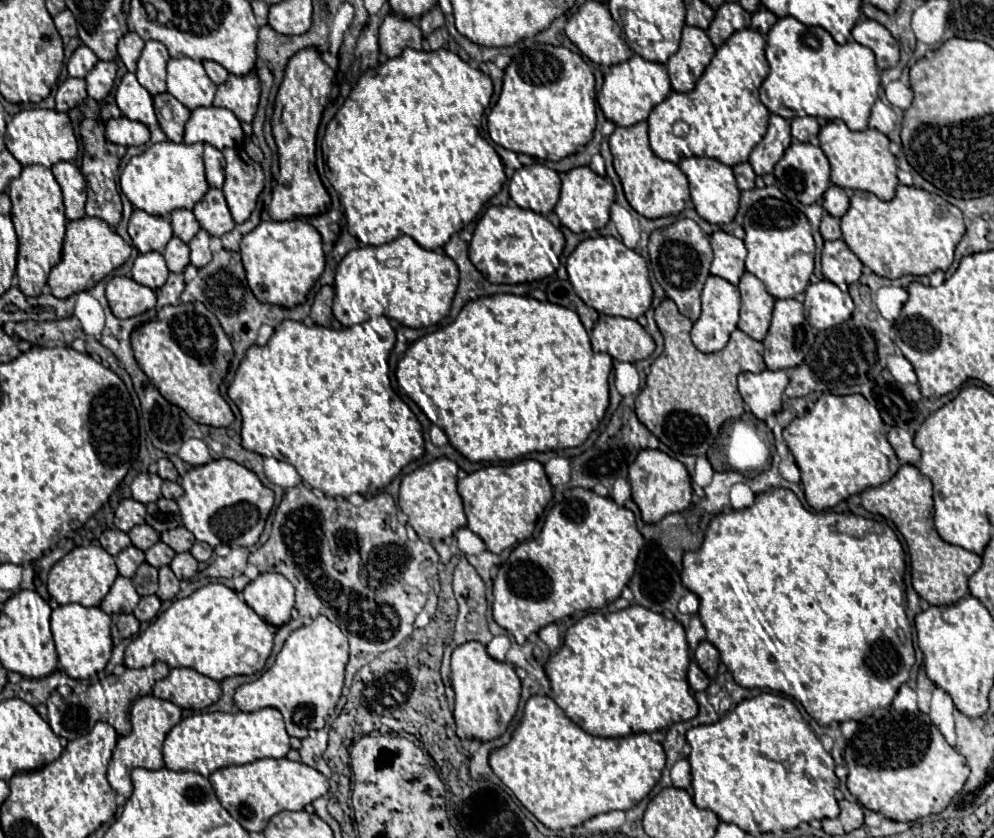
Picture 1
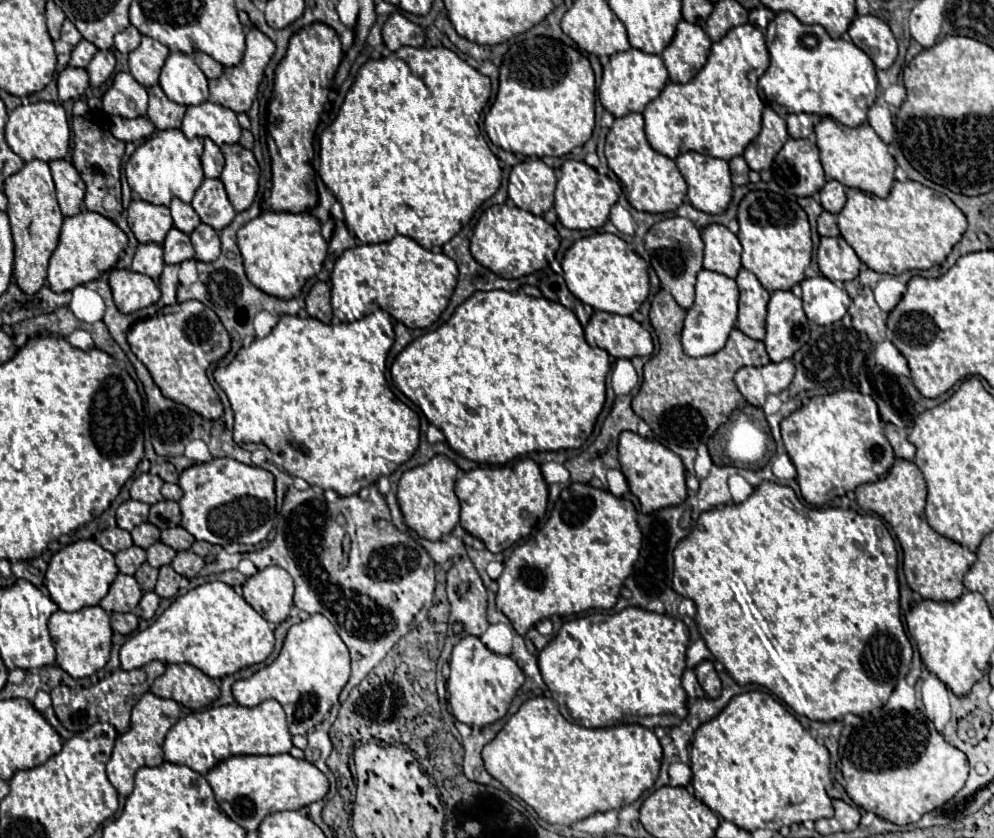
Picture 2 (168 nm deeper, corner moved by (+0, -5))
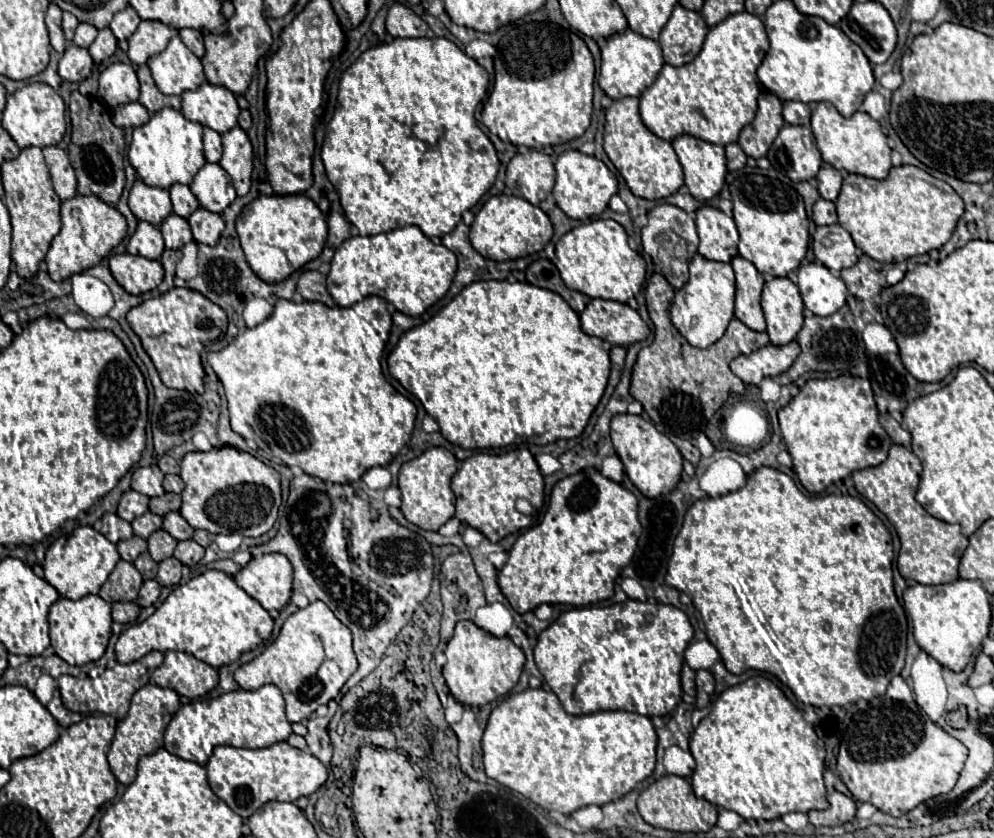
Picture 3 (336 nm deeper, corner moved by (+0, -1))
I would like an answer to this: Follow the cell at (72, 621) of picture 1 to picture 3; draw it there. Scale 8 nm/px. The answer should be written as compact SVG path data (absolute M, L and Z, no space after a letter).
M86 595L80 601L58 599L50 607L48 621L50 621L52 649L68 665L86 665L86 663L98 661L104 655L110 639L112 617L110 617L110 603L106 603L98 595Z

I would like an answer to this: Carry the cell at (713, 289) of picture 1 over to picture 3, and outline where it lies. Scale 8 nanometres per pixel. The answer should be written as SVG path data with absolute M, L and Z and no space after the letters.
M694 255L690 263L690 279L684 289L676 291L676 297L670 305L672 325L692 347L710 347L726 331L728 323L734 317L734 271L730 263L708 261L702 255Z

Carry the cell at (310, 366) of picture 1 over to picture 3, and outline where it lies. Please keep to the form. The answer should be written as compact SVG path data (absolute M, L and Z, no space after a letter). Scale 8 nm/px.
M366 297L362 303L356 303L354 307L326 307L324 303L294 303L288 299L278 299L274 313L260 325L246 329L244 333L240 333L228 347L224 347L218 353L208 353L208 363L212 365L214 373L218 375L218 379L224 385L226 391L226 399L228 399L228 411L230 411L230 425L236 433L242 433L242 423L252 427L254 433L272 449L274 457L280 457L286 465L290 467L300 467L304 473L318 477L322 481L330 481L330 483L352 483L358 481L368 469L378 467L378 465L388 465L392 461L392 457L410 441L412 429L414 429L414 419L416 419L416 407L414 403L400 395L384 377L382 373L382 353L384 353L384 345L388 341L390 335L390 327L392 327L392 317L388 311L388 303L382 297Z

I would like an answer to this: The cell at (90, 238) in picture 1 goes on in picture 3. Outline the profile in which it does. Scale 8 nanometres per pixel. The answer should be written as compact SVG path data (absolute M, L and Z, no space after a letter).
M76 195L68 201L62 201L62 229L54 237L50 251L46 255L48 275L54 281L64 281L76 273L82 273L98 265L126 235L126 219L116 211L116 207L106 205L96 199L96 195L84 197Z

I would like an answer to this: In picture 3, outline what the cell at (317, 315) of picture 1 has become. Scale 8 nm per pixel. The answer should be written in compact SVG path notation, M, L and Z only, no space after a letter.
M304 271L298 281L298 293L304 301L318 301L328 307L334 307L334 299L326 289L326 277L318 271Z

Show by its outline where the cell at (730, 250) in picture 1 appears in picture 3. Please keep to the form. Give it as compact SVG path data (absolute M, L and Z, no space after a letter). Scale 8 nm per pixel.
M704 205L696 211L696 227L700 237L698 253L710 261L730 263L738 255L738 231L734 219L720 209Z

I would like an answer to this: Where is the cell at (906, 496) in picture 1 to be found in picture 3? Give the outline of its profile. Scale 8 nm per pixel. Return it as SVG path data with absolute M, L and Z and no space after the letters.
M892 445L888 459L878 467L862 469L852 473L852 481L856 491L872 501L894 525L900 537L900 555L898 555L898 571L906 581L922 583L922 585L944 585L954 583L958 575L958 565L962 553L968 547L968 539L960 533L960 525L950 525L928 515L922 505L914 499L918 483L920 483L922 463L920 459L906 447Z

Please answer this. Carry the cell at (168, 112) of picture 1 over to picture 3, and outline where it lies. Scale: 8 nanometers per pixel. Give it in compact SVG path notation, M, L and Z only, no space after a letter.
M140 65L136 69L138 73L138 79L140 79L140 103L150 111L150 113L156 113L164 107L172 107L172 109L180 109L180 97L170 97L170 95L164 95L160 93L160 89L154 85L154 79L152 79L152 73L148 69L148 65Z

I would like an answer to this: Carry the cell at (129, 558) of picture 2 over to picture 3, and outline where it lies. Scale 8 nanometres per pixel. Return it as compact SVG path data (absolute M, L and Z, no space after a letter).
M132 537L132 539L126 539L126 541L120 541L118 545L118 553L124 561L132 563L138 555L142 555L146 551L146 541L140 539L140 537Z

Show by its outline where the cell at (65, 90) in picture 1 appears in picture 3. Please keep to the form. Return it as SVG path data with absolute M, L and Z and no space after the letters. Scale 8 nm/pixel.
M72 45L70 49L64 51L64 57L60 59L60 65L58 65L58 75L62 81L80 83L88 79L90 73L92 73L92 57L88 49Z

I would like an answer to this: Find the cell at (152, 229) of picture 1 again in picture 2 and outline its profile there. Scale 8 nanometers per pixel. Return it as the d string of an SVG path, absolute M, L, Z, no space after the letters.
M136 199L128 207L128 223L140 243L162 243L166 233L172 229L170 209L166 205L154 205Z

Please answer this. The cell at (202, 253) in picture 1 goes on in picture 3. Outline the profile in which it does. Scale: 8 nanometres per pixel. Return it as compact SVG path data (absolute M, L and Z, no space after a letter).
M198 209L192 213L192 217L188 219L190 227L192 227L192 235L194 235L194 241L196 243L204 243L204 245L210 245L214 247L224 231L224 221L220 215L216 213L210 213L206 209Z

